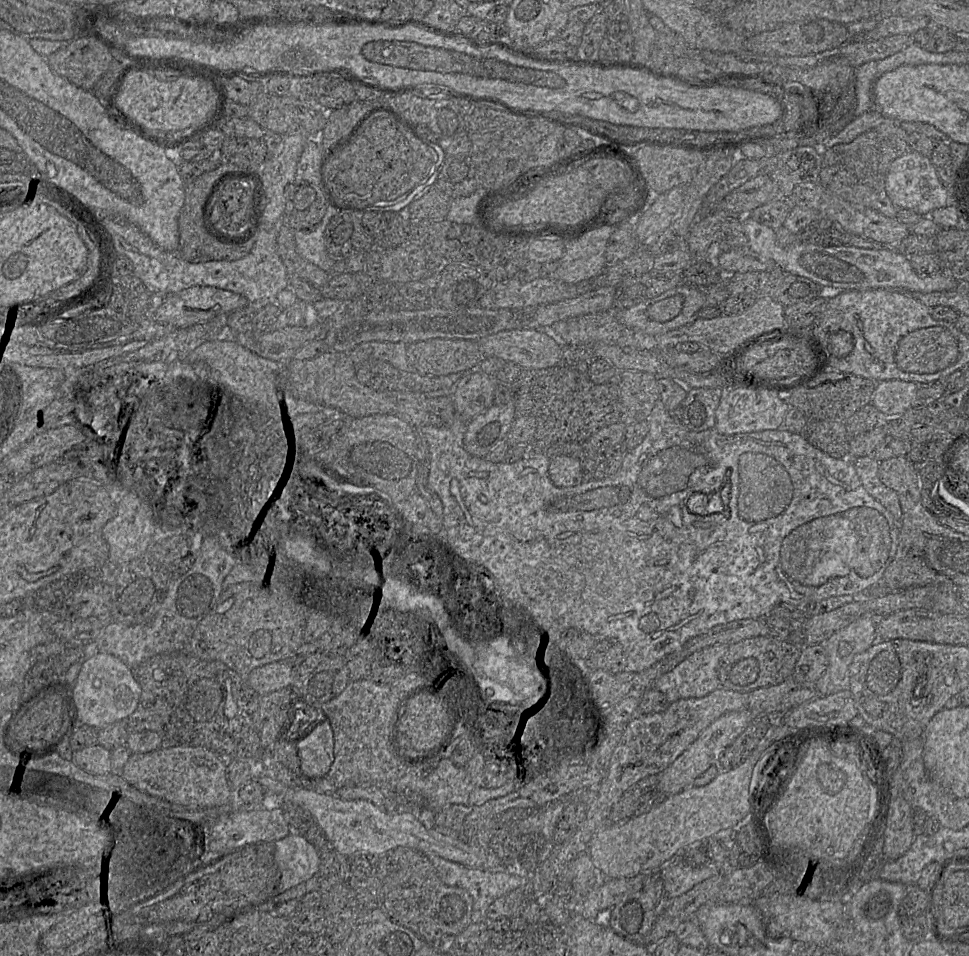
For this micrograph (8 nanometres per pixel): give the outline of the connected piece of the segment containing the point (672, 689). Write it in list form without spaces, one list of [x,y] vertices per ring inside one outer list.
[[[714,645],[698,650],[684,659],[671,671],[658,677],[652,687],[662,692],[669,703],[681,699],[702,698],[720,687],[719,662],[727,652],[728,645]]]

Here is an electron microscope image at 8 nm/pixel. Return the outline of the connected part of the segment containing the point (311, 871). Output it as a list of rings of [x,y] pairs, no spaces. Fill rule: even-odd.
[[[298,833],[269,842],[273,844],[275,862],[279,870],[279,880],[275,882],[277,891],[285,892],[312,877],[320,868],[320,855],[314,845]]]

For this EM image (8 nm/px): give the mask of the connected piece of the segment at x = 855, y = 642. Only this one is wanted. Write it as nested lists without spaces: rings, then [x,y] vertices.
[[[863,615],[836,631],[823,644],[828,656],[824,674],[815,682],[820,696],[849,688],[849,667],[854,657],[870,648],[877,640],[876,616]]]

